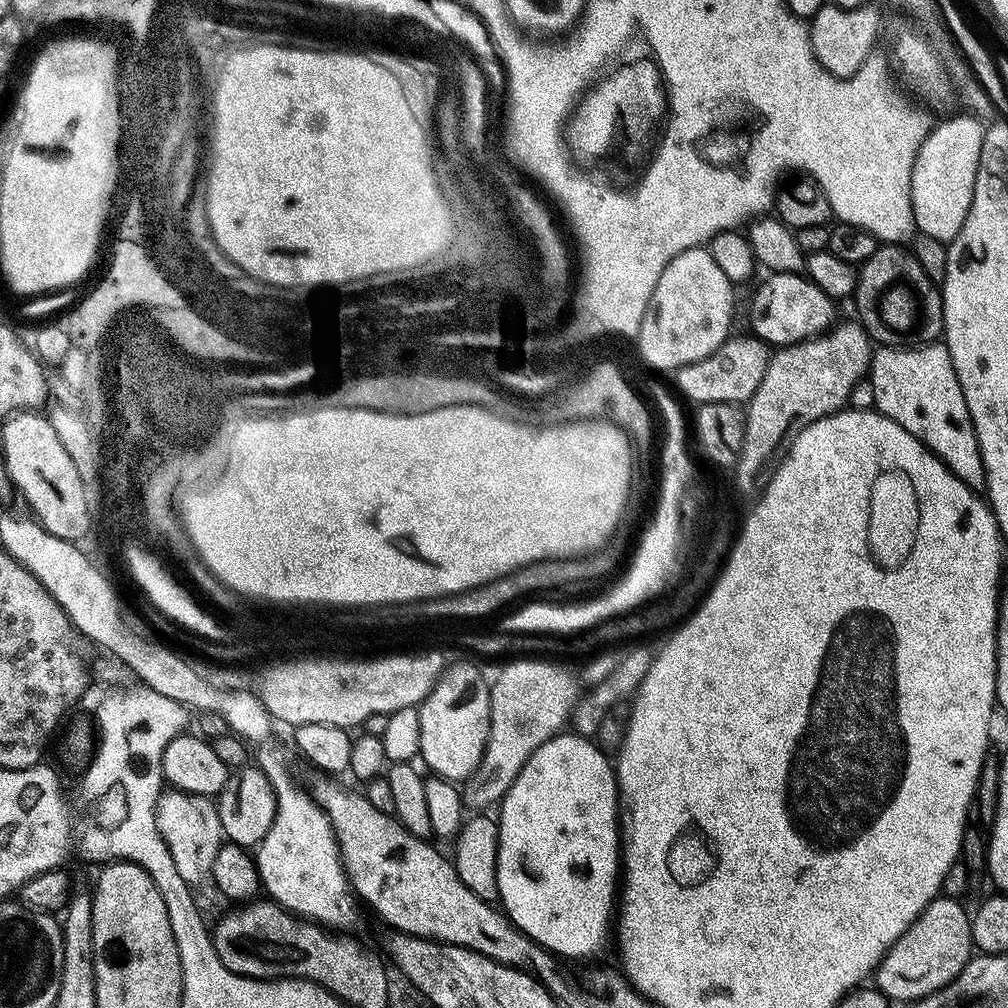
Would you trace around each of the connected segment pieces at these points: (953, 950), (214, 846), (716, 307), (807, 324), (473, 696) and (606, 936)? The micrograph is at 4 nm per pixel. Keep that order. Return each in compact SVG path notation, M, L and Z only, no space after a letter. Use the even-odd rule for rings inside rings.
M937 896L881 958L874 973L874 984L889 1001L915 1002L934 994L958 978L960 971L973 959L972 917L969 909L964 909L960 903L951 896Z
M175 790L163 791L156 802L155 826L167 845L168 855L173 858L183 880L196 888L211 881L214 858L224 843L216 805L211 797Z
M707 247L691 248L675 256L662 270L648 303L638 341L641 358L652 368L675 370L714 354L733 331L736 296L732 292L730 278L722 274Z
M799 272L765 275L752 298L751 335L769 346L797 344L833 327L837 305L807 275Z
M449 663L430 694L418 706L420 715L420 751L419 759L424 759L423 767L429 768L429 773L453 782L467 781L469 776L480 765L484 747L488 741L490 730L490 684L472 664Z
M561 734L547 740L539 750L522 766L518 778L504 795L498 805L498 904L505 916L528 937L557 957L592 956L604 948L604 943L610 940L610 929L614 924L614 909L618 904L618 885L622 880L622 849L620 847L620 822L618 819L618 789L616 787L616 769L613 761L605 755L603 749L591 739L579 734Z

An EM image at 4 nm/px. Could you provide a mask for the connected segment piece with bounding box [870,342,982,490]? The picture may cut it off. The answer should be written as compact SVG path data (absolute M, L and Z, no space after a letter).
M933 342L902 348L877 347L872 353L870 381L874 390L875 411L898 422L902 430L914 434L918 442L927 446L959 480L966 482L969 488L976 490L981 487L982 465L976 431L972 425L970 410L966 410L966 398L962 398L962 386L958 386L958 374L954 374L954 366L944 343Z

